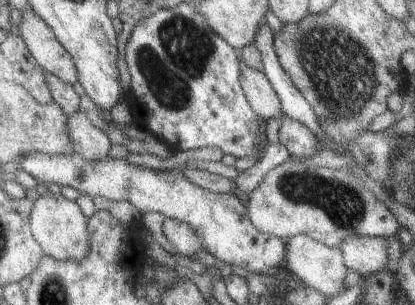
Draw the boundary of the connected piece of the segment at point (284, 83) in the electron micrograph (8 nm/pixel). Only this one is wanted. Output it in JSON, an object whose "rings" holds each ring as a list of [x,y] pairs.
{"rings":[[[264,21],[254,43],[262,55],[264,67],[262,72],[277,92],[283,114],[306,125],[319,138],[324,137],[324,131],[319,125],[318,117],[312,105],[302,96],[289,74],[280,66],[278,53],[274,46],[274,36],[275,32]]]}

